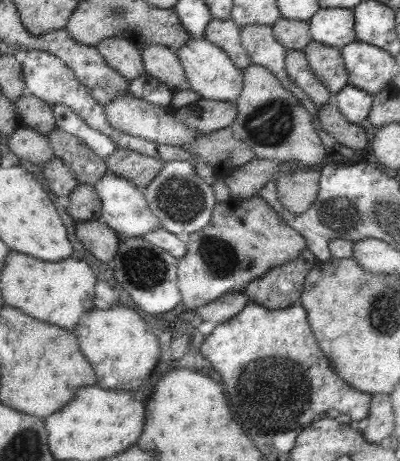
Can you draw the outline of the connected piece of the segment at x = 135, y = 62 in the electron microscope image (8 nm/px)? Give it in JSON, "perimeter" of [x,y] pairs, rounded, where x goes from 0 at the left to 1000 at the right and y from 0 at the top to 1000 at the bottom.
{"perimeter":[[[278,80],[253,85],[235,102],[263,137],[318,178],[360,158],[350,108],[325,91]]]}

